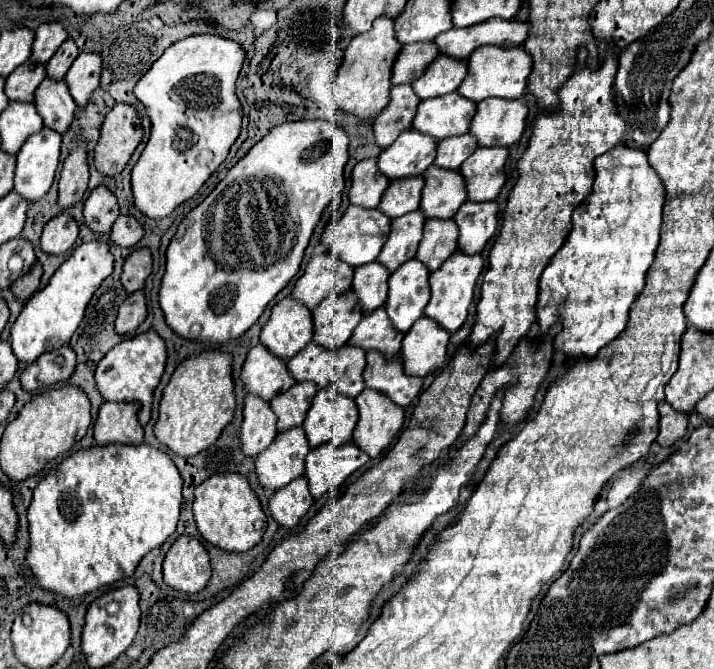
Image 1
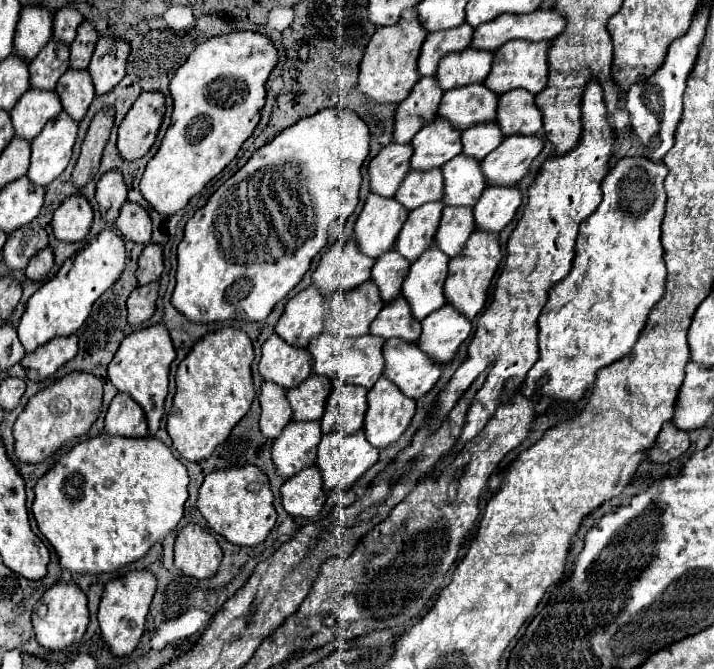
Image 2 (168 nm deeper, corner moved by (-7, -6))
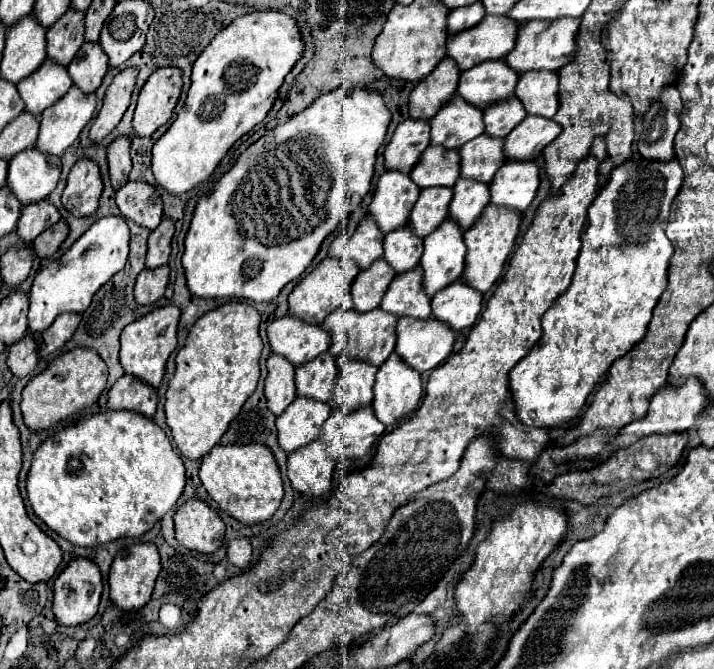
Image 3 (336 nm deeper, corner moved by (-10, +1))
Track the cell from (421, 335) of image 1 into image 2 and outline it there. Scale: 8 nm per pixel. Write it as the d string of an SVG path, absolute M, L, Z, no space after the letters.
M443 305L441 309L429 313L421 321L423 333L417 341L419 349L439 365L445 365L453 359L457 347L471 333L471 323L451 305Z

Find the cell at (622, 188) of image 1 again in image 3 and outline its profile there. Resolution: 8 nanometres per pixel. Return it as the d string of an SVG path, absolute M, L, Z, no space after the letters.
M676 158L672 162L624 162L614 168L606 186L598 192L588 208L588 222L582 234L582 248L570 288L542 316L542 338L508 374L516 418L526 426L554 428L576 418L586 404L596 382L608 372L610 364L632 350L644 334L652 318L652 310L660 294L668 286L668 262L674 252L672 242L664 234L670 216L670 204L684 180L684 170Z

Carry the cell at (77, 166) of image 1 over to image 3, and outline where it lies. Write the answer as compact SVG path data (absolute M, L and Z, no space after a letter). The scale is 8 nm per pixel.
M126 68L114 76L112 84L106 90L104 106L90 128L90 138L94 142L100 142L104 136L108 136L124 116L136 84L136 76L138 76L138 68Z

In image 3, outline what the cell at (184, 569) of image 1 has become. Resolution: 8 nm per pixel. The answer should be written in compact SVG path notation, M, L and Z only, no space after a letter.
M202 500L184 502L174 514L174 524L176 540L188 550L210 554L224 542L226 526L222 518Z

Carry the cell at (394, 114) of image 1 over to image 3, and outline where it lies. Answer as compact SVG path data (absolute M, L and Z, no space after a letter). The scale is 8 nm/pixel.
M444 58L410 94L410 116L430 120L444 102L448 102L458 86L460 68L452 58Z

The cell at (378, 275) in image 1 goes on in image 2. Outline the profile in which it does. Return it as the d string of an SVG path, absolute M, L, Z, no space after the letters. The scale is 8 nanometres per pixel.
M387 251L385 255L381 255L377 259L377 263L373 265L371 271L371 279L373 283L379 287L381 299L385 303L393 301L399 297L401 293L401 283L405 279L405 273L409 273L409 261L403 259L397 251Z

